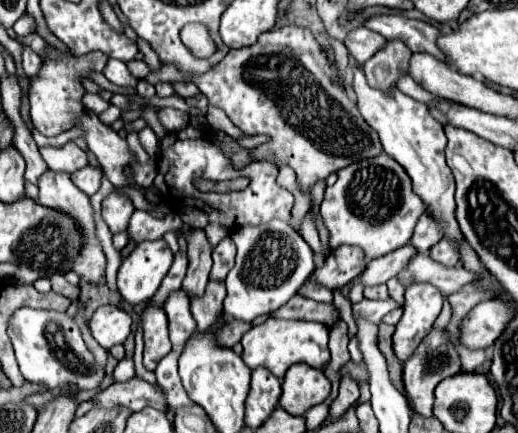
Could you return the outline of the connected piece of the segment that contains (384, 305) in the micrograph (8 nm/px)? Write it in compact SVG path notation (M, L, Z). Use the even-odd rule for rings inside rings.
M364 298L362 302L352 306L354 316L366 316L368 320L372 320L376 324L382 320L382 316L386 316L388 312L392 312L396 308L400 308L400 304L392 298L386 298L386 300L366 300Z

